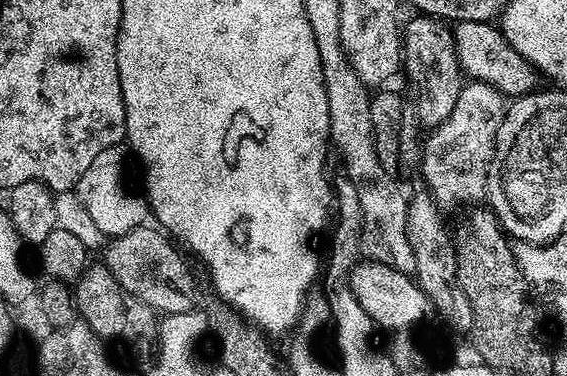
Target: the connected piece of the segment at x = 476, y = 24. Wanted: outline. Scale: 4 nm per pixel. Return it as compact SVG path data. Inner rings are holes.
M457 21L453 25L455 55L459 67L470 80L484 81L503 94L504 98L525 97L536 88L537 74L533 66L512 47L494 24L486 21Z

